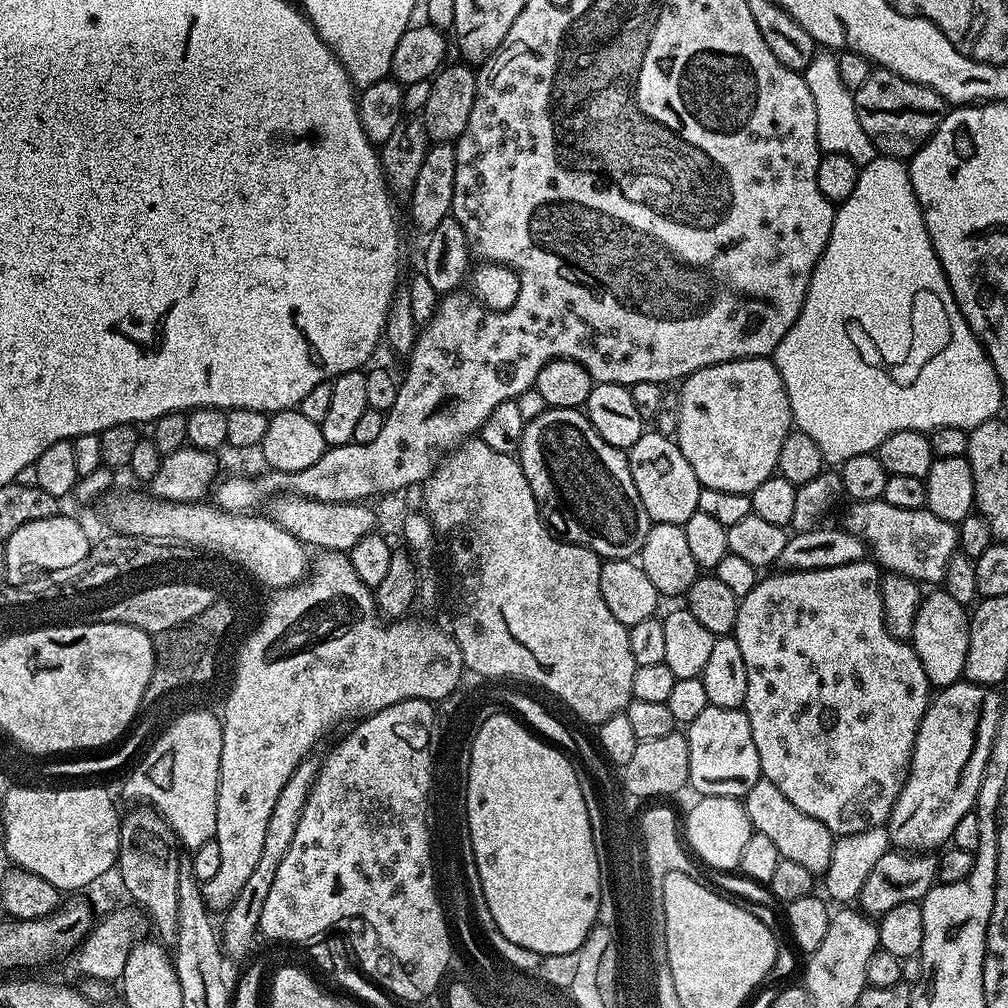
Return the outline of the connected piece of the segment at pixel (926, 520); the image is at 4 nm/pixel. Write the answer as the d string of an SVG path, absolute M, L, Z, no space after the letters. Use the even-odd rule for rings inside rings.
M883 498L878 500L857 500L851 505L848 517L842 520L843 527L853 532L858 539L864 541L871 559L879 564L881 569L888 572L897 572L908 576L921 585L936 586L941 583L946 574L946 566L950 558L958 550L958 528L957 525L938 518L928 507L918 510L901 510L898 506L890 506Z

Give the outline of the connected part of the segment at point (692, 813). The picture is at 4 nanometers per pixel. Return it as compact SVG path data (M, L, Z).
M700 796L697 801L688 812L688 821L684 820L682 824L682 832L691 855L701 865L709 864L720 872L728 872L731 868L739 869L742 849L746 842L750 842L754 831L744 809L743 799L735 796Z

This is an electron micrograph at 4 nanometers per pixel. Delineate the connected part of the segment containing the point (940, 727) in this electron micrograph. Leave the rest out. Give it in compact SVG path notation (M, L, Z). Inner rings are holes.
M962 678L956 684L939 689L931 697L928 710L918 728L908 777L904 780L904 786L886 825L893 849L925 854L943 849L952 839L954 826L958 826L960 819L966 818L966 814L975 809L982 778L986 774L986 766L990 762L996 741L996 731L1000 726L1000 715L1006 708L998 693L996 688L971 684L969 680Z

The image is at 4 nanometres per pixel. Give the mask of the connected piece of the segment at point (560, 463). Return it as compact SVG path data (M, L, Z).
M547 407L542 414L527 421L524 437L520 439L518 459L549 528L560 530L564 524L571 543L581 544L601 558L627 560L639 553L646 542L650 521L646 506L642 506L642 498L638 498L634 478L630 478L627 455L603 440L581 409Z

